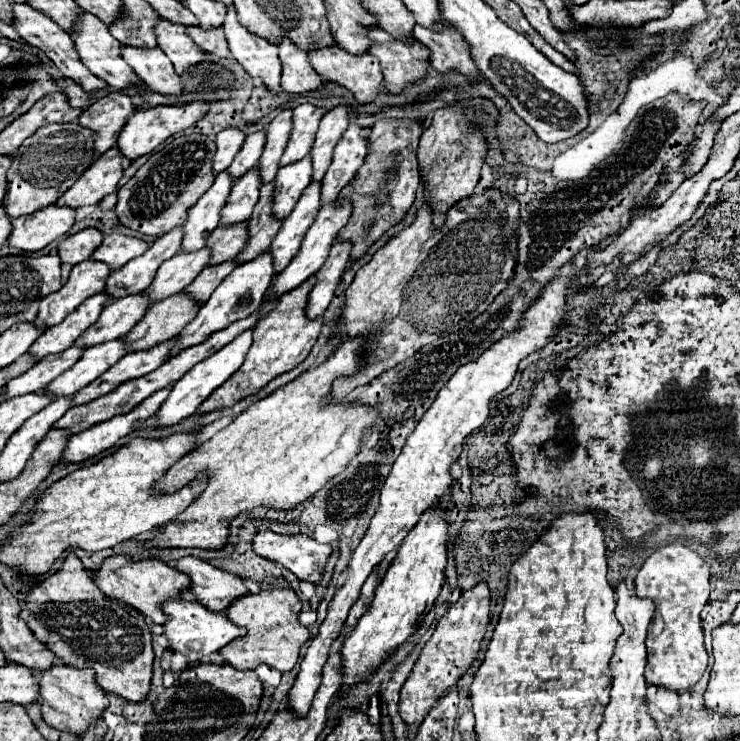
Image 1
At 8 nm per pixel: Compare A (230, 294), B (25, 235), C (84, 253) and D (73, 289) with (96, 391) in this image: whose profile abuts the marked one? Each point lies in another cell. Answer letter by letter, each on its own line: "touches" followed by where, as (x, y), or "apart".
A: touches (171, 347)
B: apart
C: apart
D: apart

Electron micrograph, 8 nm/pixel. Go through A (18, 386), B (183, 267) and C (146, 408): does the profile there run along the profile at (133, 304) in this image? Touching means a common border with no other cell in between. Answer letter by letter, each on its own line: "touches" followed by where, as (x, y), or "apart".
A: touches (79, 346)
B: touches (147, 297)
C: apart

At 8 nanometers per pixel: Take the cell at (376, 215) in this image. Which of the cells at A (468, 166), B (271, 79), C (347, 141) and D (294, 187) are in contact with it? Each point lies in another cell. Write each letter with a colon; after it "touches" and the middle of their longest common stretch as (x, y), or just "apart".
A: touches (416, 155)
B: apart
C: touches (358, 168)
D: apart

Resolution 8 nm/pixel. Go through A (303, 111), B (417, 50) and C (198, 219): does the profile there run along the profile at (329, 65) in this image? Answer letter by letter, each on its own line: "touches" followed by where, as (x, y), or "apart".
A: apart
B: touches (380, 68)
C: apart

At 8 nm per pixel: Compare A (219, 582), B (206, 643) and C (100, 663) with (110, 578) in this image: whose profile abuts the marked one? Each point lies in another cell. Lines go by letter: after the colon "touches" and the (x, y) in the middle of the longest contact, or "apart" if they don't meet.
A: touches (181, 572)
B: touches (163, 609)
C: touches (114, 598)

